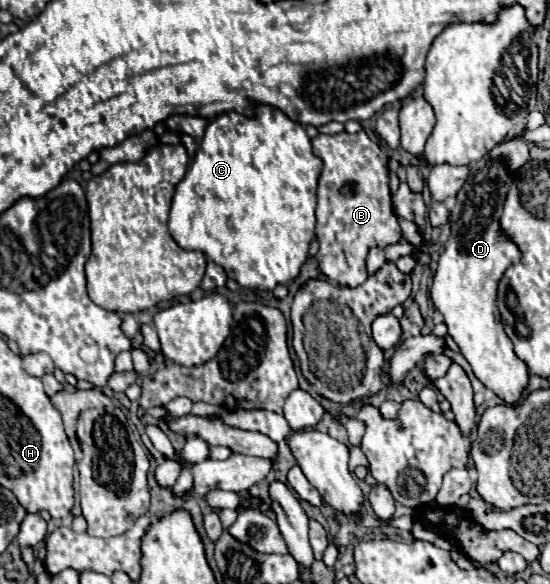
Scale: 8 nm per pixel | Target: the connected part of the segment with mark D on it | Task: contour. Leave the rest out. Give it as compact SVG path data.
M512 137L470 165L470 175L464 187L458 191L456 205L452 209L452 235L444 245L430 289L430 297L436 309L444 315L448 333L460 347L464 359L470 363L472 373L506 405L516 405L522 399L530 371L526 363L516 357L496 307L496 289L500 277L512 263L520 261L518 247L502 237L498 219L512 181L512 171L518 169L518 161L520 167L528 161L530 147L532 145L524 143L522 139Z

